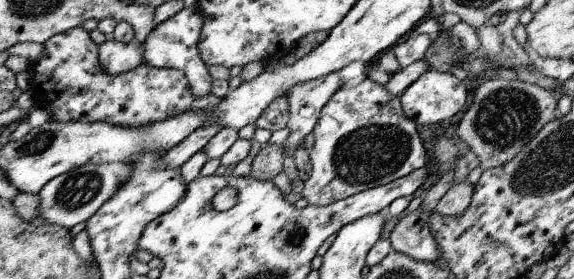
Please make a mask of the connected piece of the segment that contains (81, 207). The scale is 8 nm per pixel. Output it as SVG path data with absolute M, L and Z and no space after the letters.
M87 163L74 168L61 176L54 177L38 192L38 214L46 223L71 229L79 222L87 222L103 206L103 203L117 192L117 189L129 178L130 174L131 167L127 163L106 165Z

